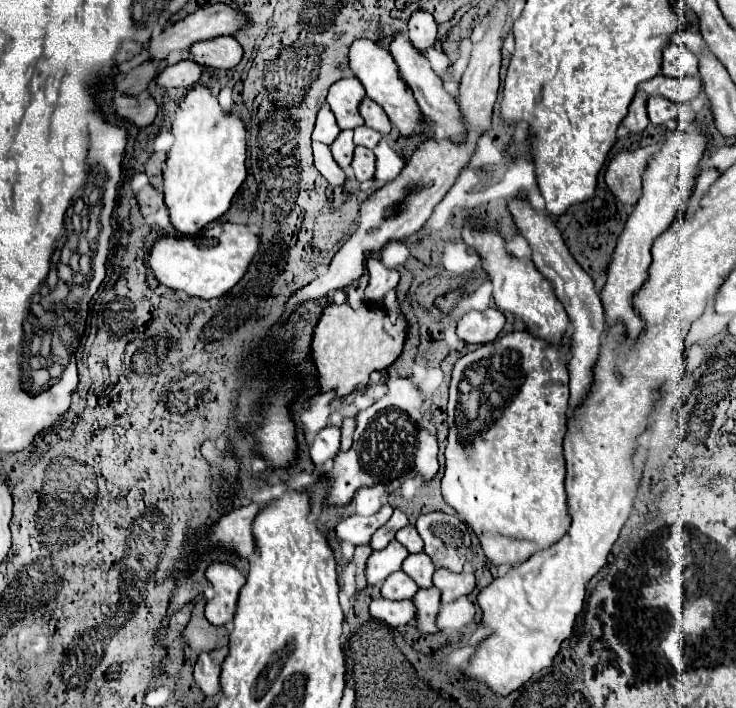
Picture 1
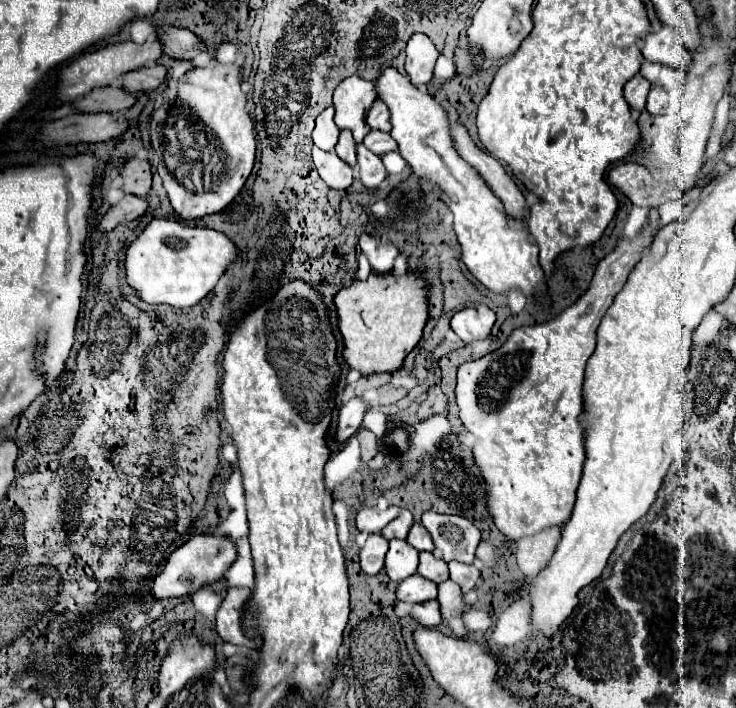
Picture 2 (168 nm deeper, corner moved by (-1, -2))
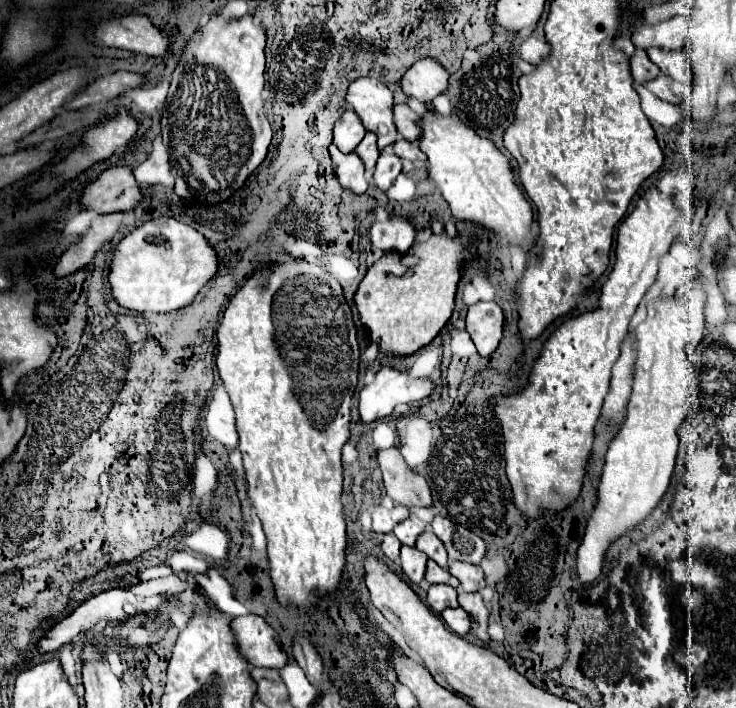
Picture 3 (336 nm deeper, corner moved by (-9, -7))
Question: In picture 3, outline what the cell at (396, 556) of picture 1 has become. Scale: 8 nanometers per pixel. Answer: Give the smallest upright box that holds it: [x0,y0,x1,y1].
[401,546,429,584]

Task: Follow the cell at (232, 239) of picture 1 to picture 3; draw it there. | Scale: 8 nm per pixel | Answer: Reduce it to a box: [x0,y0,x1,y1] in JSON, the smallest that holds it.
[109,216,219,312]

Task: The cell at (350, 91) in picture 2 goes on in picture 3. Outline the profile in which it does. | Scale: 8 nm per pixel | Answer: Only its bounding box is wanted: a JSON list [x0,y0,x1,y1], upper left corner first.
[347,78,397,146]

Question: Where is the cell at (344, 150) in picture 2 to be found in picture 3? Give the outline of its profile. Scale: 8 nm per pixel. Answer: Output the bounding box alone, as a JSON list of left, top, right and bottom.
[355,132,379,170]

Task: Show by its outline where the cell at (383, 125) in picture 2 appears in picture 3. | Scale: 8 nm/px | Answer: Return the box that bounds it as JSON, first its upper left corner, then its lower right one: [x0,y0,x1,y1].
[393,104,419,140]

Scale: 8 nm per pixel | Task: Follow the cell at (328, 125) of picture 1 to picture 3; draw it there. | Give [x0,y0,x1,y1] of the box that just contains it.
[333,108,365,154]

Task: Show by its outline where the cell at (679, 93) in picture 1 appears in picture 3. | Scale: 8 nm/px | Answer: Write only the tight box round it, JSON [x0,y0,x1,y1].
[647,48,693,84]

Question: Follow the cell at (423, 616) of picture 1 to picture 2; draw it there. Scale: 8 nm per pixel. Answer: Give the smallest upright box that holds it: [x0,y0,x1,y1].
[437,581,467,637]

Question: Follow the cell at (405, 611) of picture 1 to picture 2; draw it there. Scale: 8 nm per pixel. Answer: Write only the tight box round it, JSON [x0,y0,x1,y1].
[411,601,443,627]

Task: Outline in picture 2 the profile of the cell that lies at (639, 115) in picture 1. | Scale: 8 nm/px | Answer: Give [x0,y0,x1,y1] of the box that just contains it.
[625,73,651,111]

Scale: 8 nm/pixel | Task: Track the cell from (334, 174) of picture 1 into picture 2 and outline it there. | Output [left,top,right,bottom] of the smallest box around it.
[313,147,353,191]

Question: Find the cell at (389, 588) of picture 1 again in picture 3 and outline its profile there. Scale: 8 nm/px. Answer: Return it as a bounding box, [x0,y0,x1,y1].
[427,584,457,612]

